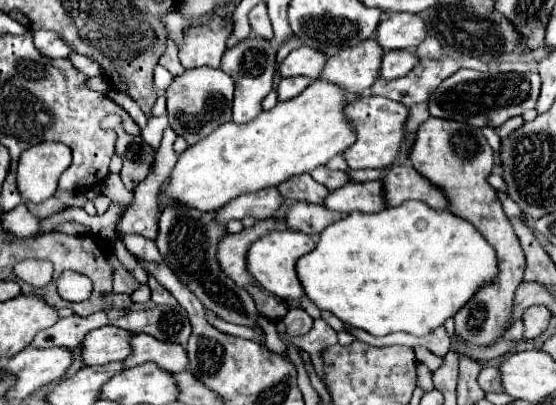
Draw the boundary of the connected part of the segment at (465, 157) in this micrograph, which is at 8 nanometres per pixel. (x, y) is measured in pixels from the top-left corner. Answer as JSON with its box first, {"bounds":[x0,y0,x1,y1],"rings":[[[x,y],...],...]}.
{"bounds":[411,116,525,346],"rings":[[[431,116],[417,130],[415,146],[411,150],[411,162],[413,162],[413,168],[421,176],[425,176],[431,184],[435,184],[437,188],[445,192],[449,200],[447,210],[471,222],[497,252],[499,276],[495,276],[491,284],[485,284],[455,314],[455,330],[459,332],[465,344],[469,346],[494,344],[502,338],[508,320],[511,318],[513,294],[515,294],[515,288],[521,284],[523,272],[525,272],[525,254],[501,208],[497,192],[487,182],[487,176],[493,170],[493,150],[483,136],[479,134],[473,136],[467,124]]]}

